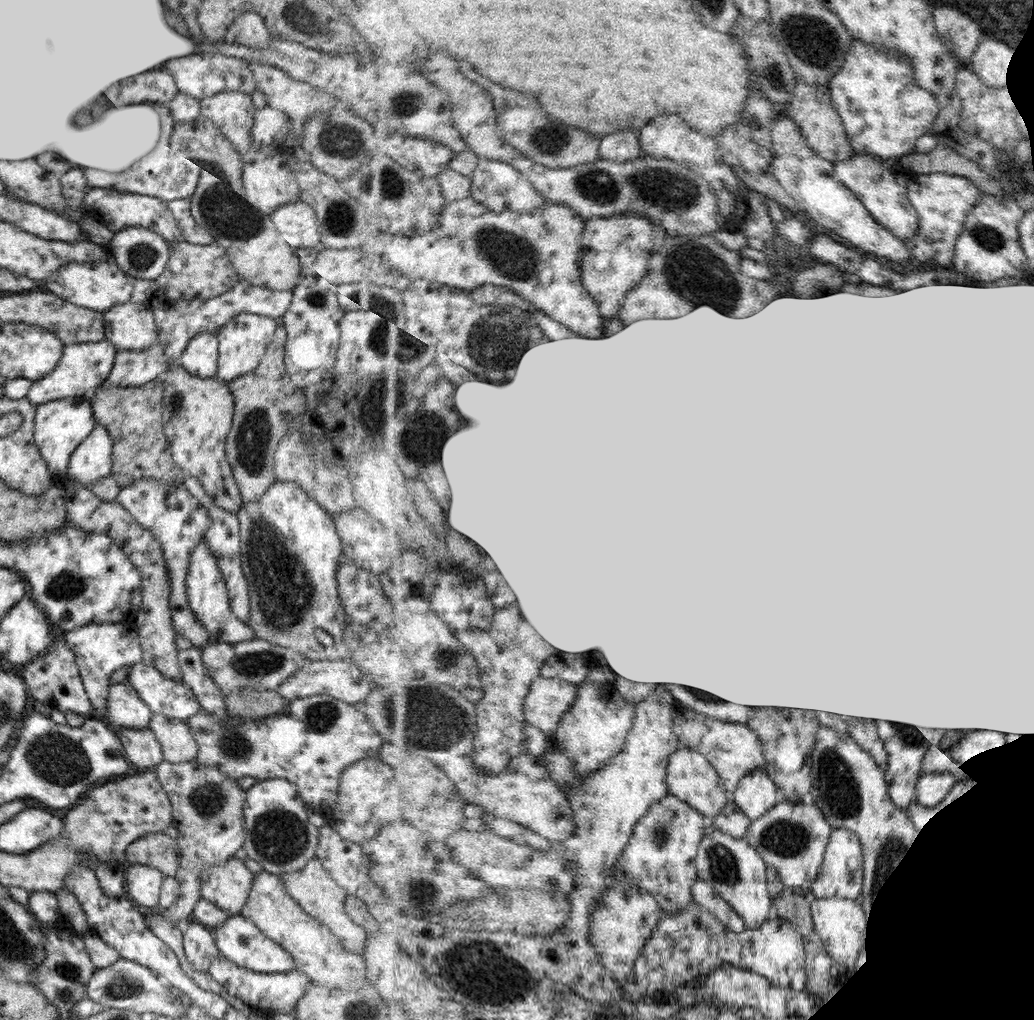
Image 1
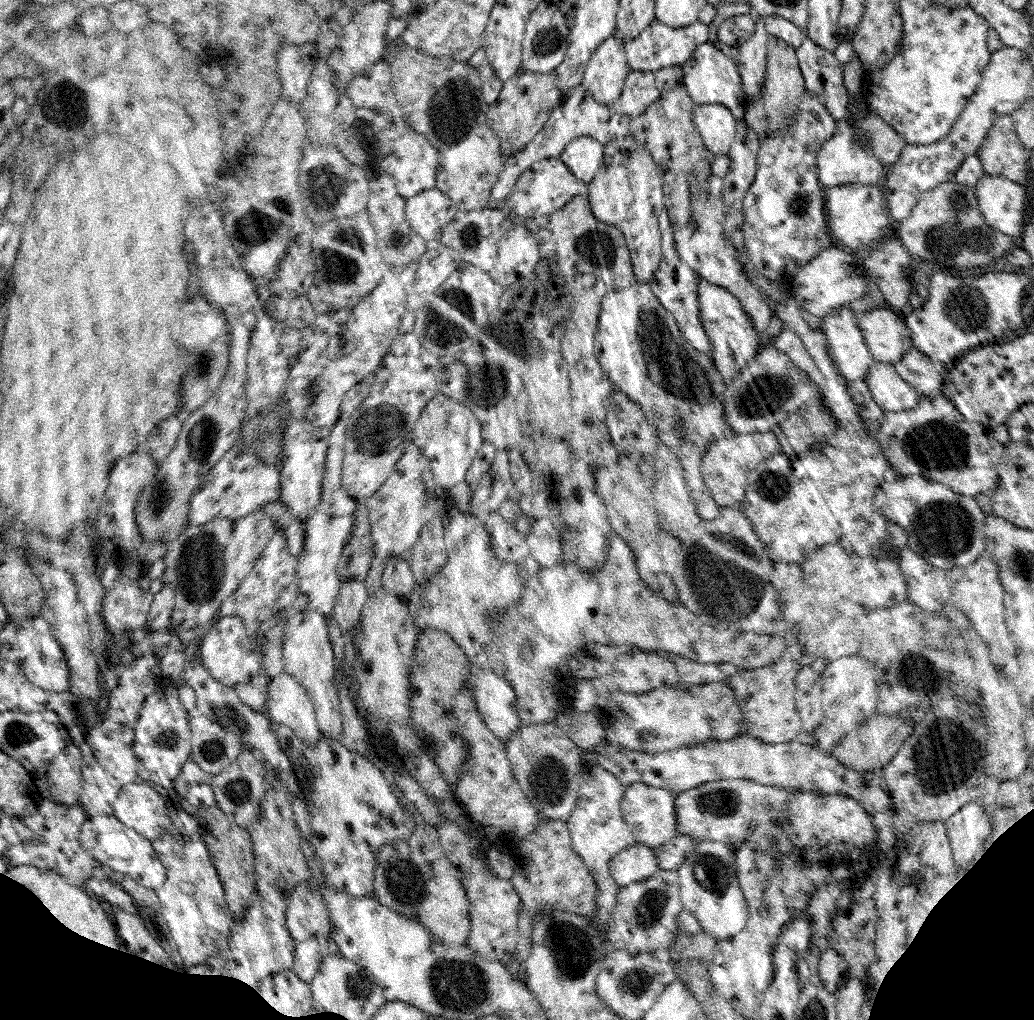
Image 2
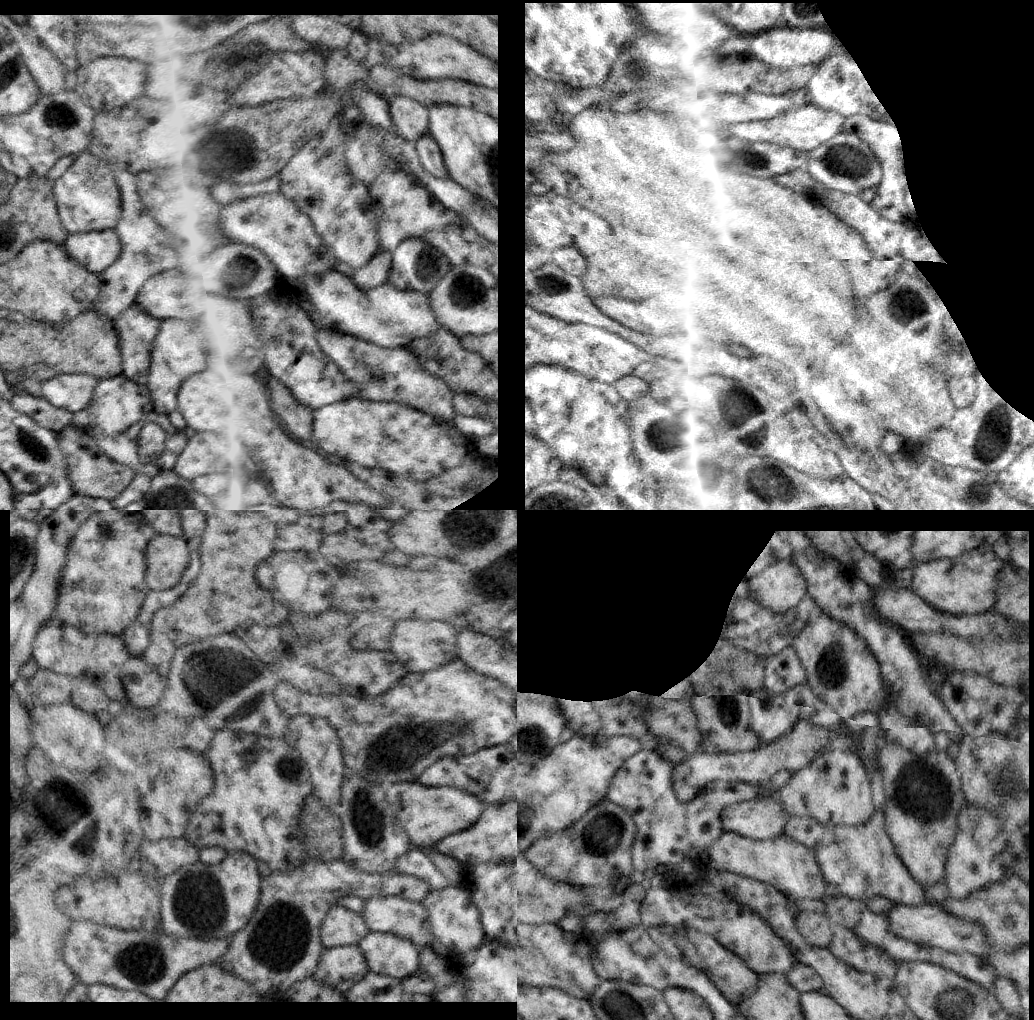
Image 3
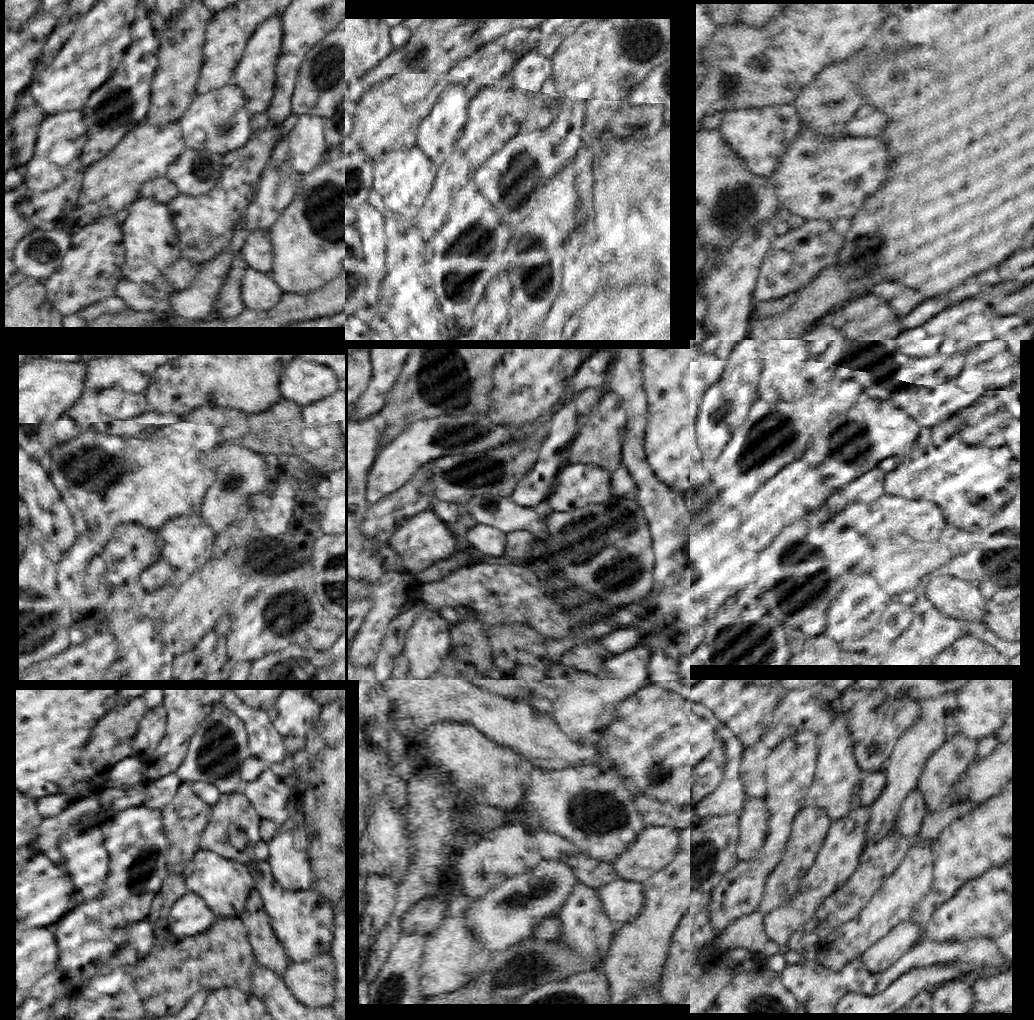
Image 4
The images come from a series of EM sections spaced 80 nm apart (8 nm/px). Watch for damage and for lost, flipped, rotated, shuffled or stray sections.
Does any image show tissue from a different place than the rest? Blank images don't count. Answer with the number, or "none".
none

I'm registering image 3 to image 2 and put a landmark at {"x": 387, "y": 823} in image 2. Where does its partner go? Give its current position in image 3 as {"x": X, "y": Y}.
{"x": 648, "y": 845}

